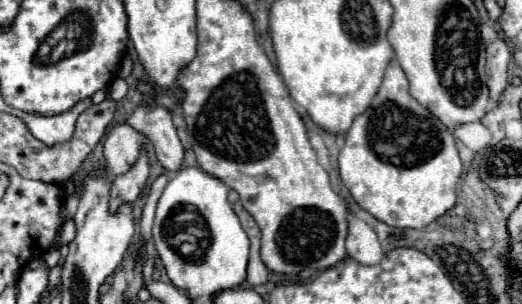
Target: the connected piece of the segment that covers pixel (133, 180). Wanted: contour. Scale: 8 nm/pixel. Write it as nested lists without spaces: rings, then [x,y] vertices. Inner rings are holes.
[[[141,151],[137,163],[129,169],[129,173],[115,177],[111,183],[111,213],[115,213],[115,209],[119,209],[123,201],[127,201],[127,205],[133,205],[137,201],[137,197],[145,187],[147,175],[149,175],[147,155],[145,151]]]

